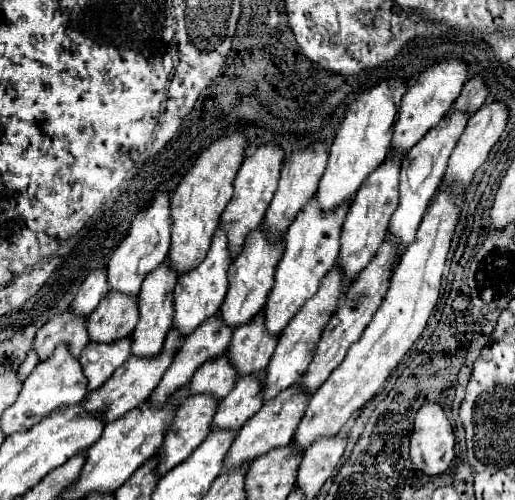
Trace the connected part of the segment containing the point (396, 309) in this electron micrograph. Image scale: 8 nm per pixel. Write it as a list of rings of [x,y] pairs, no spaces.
[[[445,191],[435,195],[419,225],[415,241],[407,247],[397,269],[393,271],[391,285],[381,307],[373,315],[361,339],[349,347],[343,363],[309,399],[305,415],[297,425],[291,441],[293,449],[297,449],[299,453],[305,453],[319,437],[333,437],[335,433],[339,433],[347,425],[351,415],[359,411],[383,387],[385,379],[391,375],[391,371],[399,365],[399,361],[423,333],[431,309],[439,299],[441,275],[449,253],[451,235],[459,219],[461,203],[461,197],[451,199],[451,195],[447,195]]]

